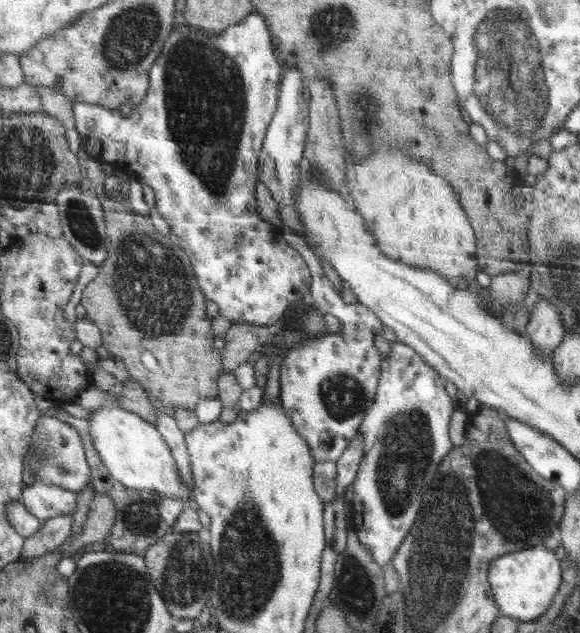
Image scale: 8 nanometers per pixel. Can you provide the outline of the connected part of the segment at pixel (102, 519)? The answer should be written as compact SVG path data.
M95 492L92 498L89 513L84 525L78 533L67 539L59 549L66 557L72 557L78 548L102 542L109 534L115 522L114 499L108 494Z

